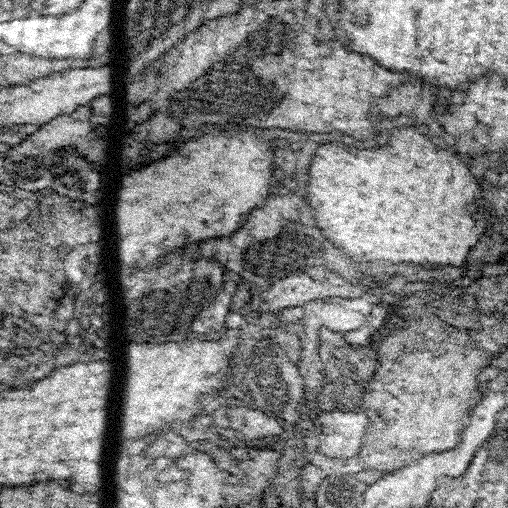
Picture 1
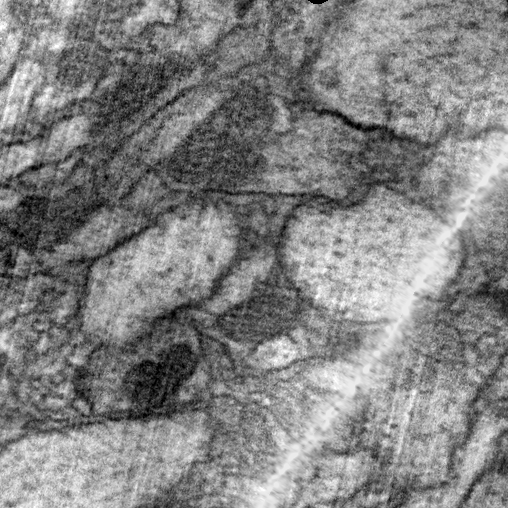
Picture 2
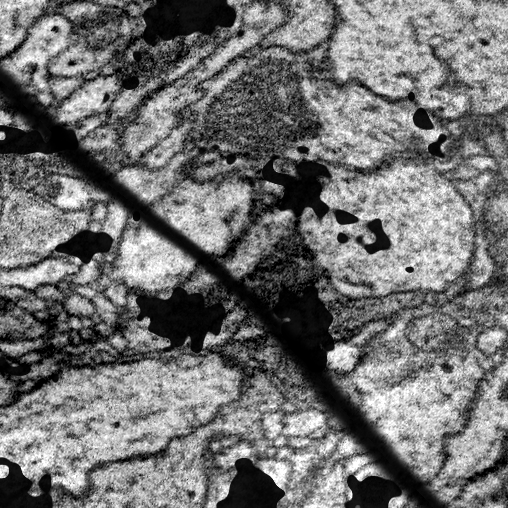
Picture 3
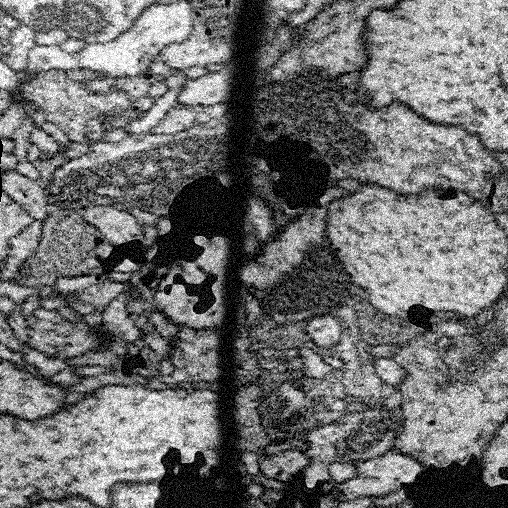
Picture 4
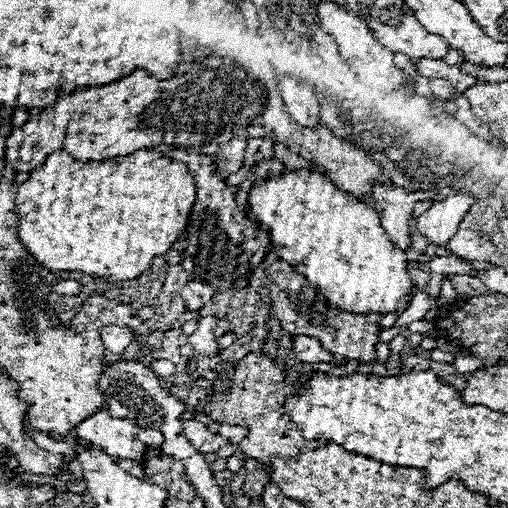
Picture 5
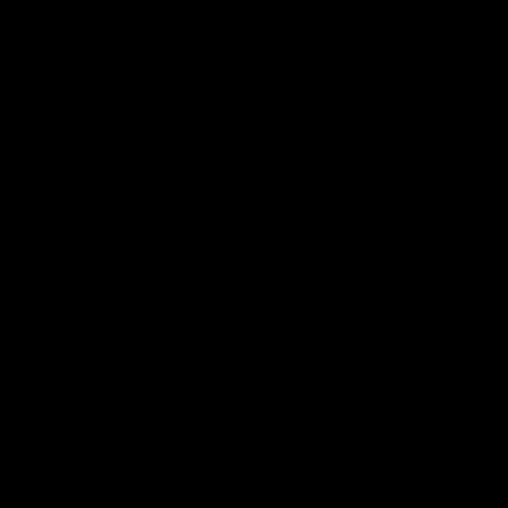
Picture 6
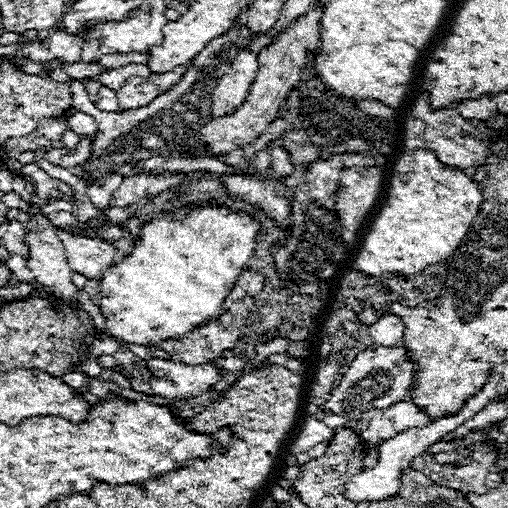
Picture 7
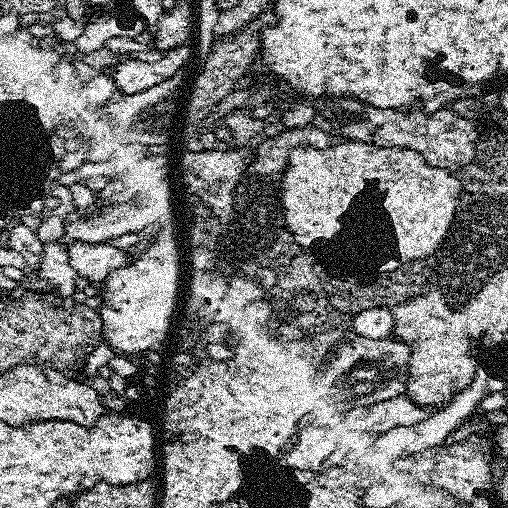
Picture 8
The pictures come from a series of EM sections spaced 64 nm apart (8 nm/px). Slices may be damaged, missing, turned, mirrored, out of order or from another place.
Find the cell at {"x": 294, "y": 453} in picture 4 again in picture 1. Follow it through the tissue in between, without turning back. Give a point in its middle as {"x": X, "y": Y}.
{"x": 252, "y": 427}

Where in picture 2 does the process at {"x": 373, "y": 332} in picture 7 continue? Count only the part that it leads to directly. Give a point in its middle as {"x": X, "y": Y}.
{"x": 338, "y": 376}

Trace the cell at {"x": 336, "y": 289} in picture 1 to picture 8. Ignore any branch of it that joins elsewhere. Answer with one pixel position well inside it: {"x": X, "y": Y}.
{"x": 266, "y": 277}

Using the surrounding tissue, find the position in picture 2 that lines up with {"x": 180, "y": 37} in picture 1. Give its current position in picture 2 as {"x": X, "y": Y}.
{"x": 160, "y": 109}

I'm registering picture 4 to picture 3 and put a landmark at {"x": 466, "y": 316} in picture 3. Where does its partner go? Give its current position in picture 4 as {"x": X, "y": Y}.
{"x": 501, "y": 344}

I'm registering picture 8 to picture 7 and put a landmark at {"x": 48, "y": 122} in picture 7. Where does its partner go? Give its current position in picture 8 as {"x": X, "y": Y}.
{"x": 61, "y": 124}

